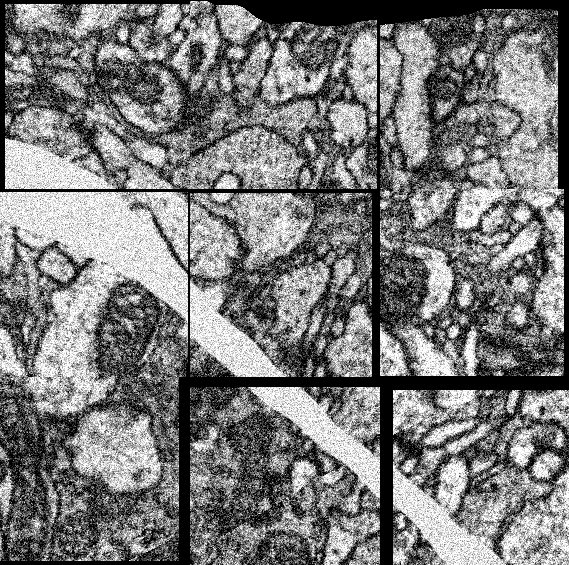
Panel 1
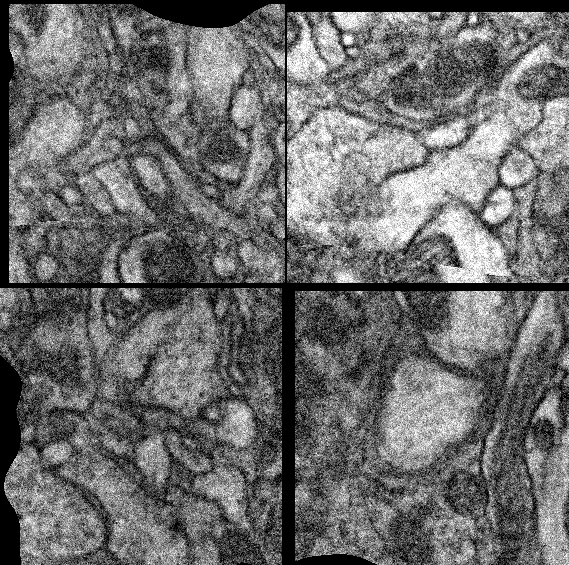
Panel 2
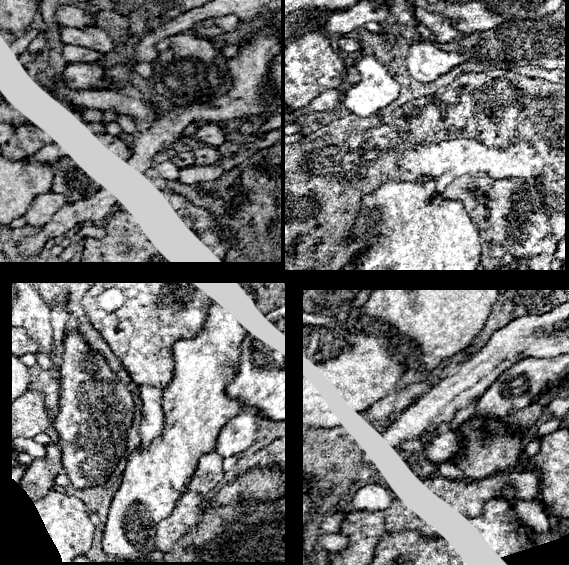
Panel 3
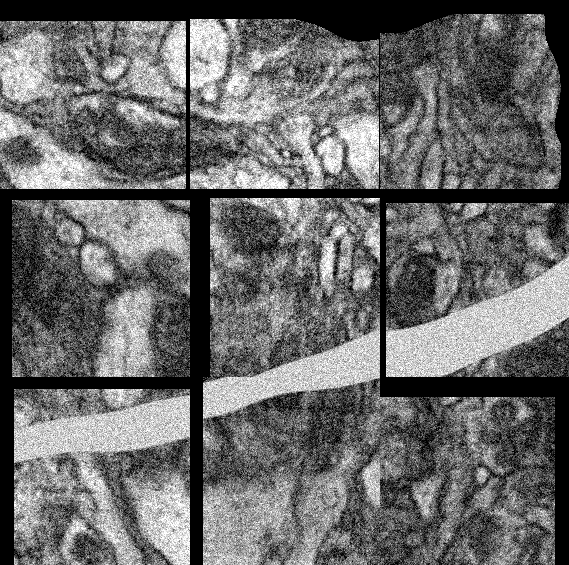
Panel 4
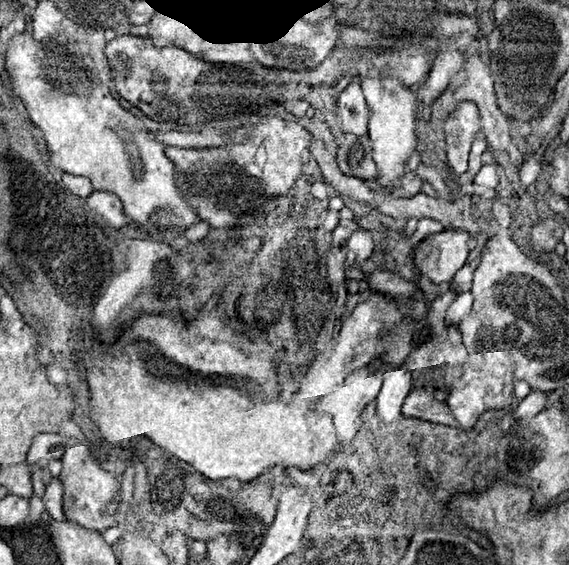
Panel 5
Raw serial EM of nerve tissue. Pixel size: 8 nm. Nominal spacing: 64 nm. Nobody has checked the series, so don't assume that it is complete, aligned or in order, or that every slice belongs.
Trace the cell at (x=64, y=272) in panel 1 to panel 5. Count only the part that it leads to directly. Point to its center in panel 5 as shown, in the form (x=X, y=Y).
(x=108, y=205)

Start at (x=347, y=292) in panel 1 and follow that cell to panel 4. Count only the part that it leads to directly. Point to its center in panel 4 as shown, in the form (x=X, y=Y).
(x=362, y=280)

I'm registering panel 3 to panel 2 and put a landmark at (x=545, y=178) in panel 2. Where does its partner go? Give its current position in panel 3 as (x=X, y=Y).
(x=223, y=497)

